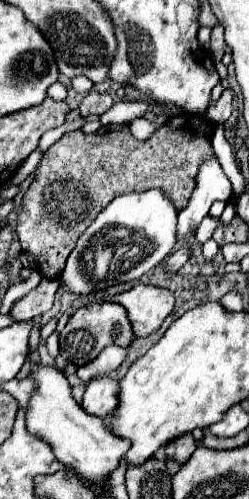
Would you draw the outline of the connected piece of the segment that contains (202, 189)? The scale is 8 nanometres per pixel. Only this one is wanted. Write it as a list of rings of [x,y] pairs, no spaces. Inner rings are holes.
[[[210,156],[204,166],[200,166],[196,176],[196,188],[190,196],[190,202],[184,210],[178,214],[178,240],[188,238],[192,230],[202,222],[204,216],[208,216],[210,206],[216,200],[230,200],[232,186],[226,178],[220,162],[216,156]]]

